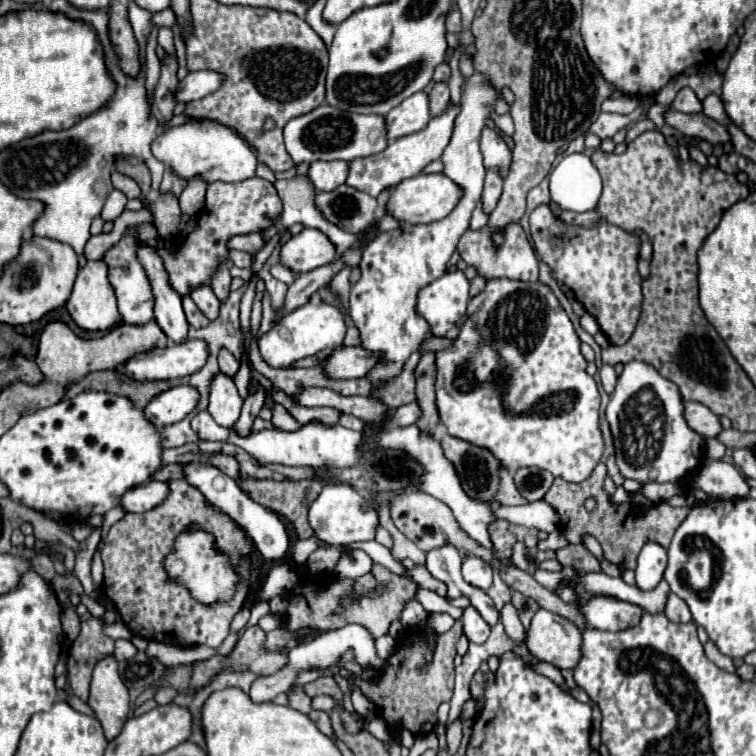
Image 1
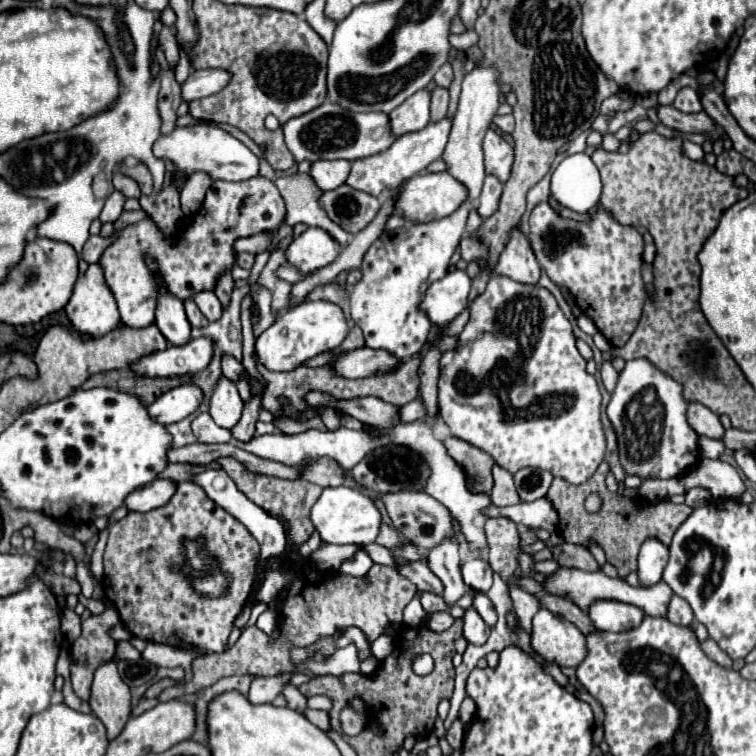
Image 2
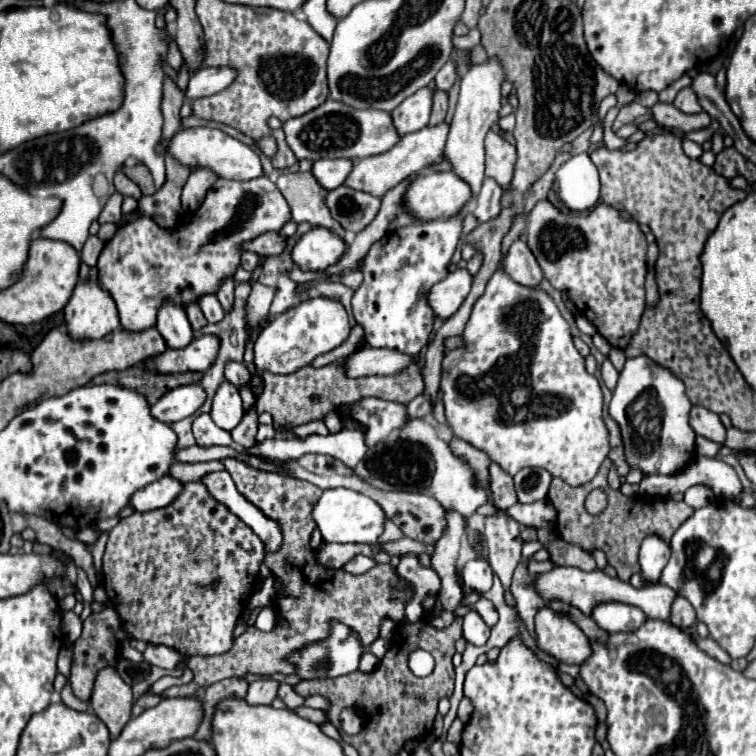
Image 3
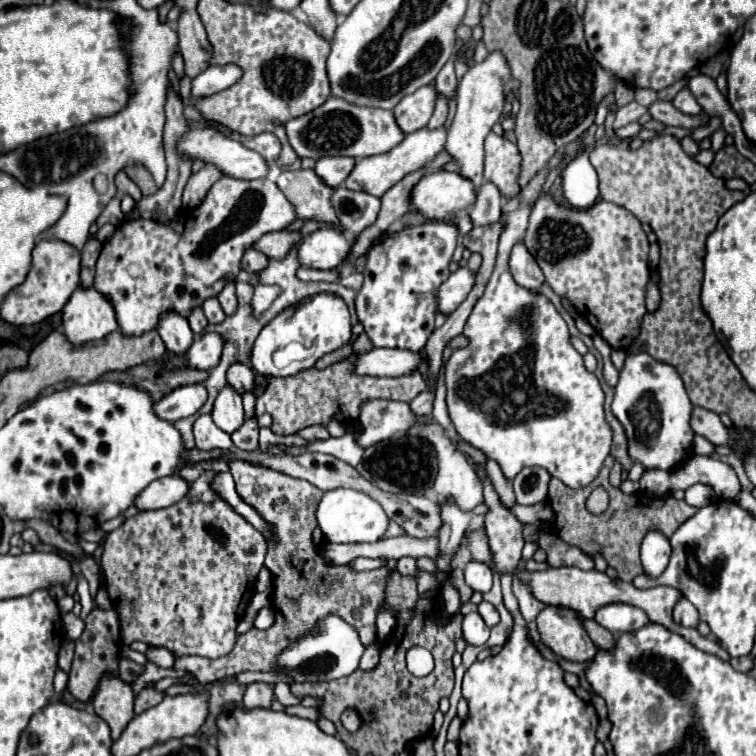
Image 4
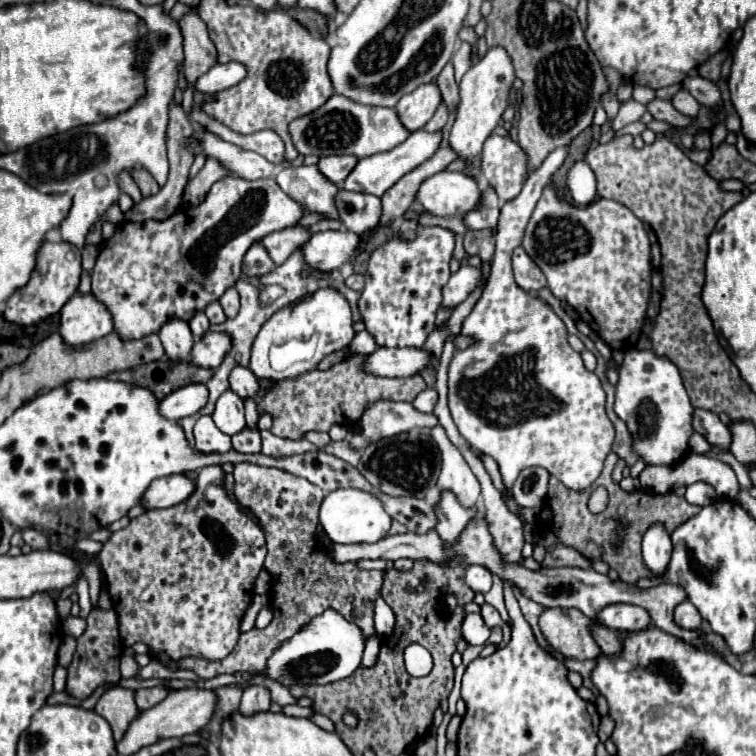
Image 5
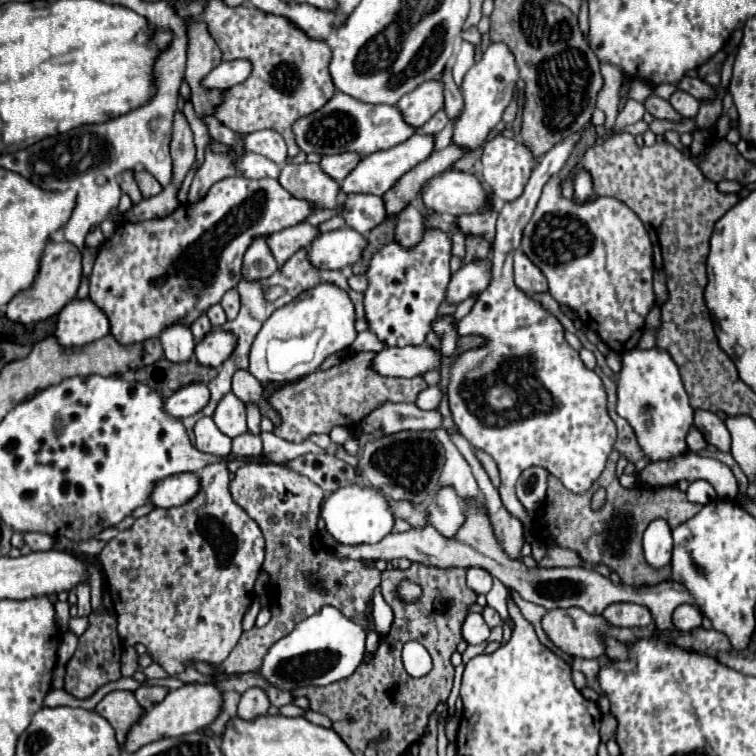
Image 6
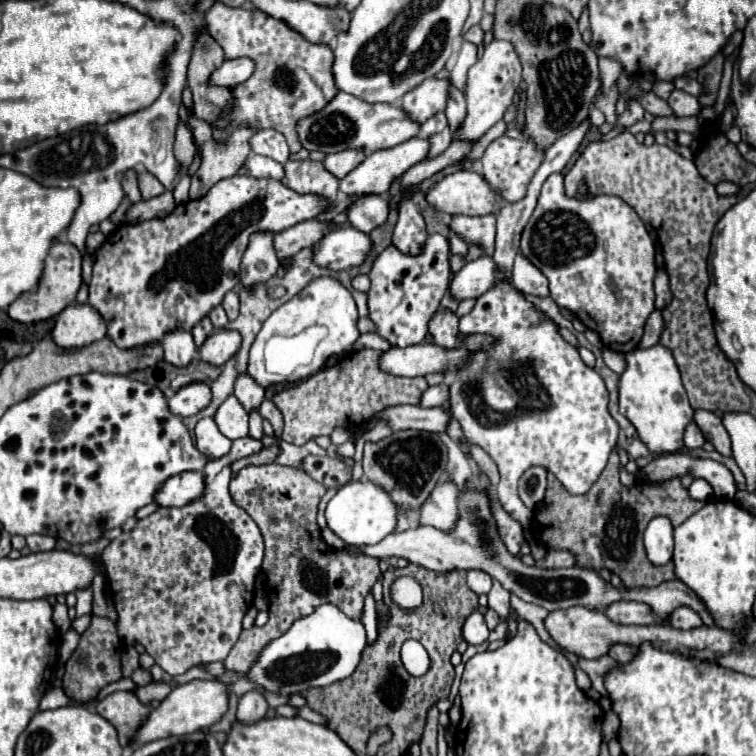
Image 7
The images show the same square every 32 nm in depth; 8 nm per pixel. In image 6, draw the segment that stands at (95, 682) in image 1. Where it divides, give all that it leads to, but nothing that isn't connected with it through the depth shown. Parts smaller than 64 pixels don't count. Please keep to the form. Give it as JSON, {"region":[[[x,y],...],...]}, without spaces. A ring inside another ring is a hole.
{"region":[[[110,692],[104,696],[104,700],[98,702],[96,712],[100,716],[104,716],[112,728],[116,730],[116,738],[120,744],[126,742],[126,736],[130,732],[130,728],[142,718],[142,714],[146,712],[138,702],[134,692]]]}

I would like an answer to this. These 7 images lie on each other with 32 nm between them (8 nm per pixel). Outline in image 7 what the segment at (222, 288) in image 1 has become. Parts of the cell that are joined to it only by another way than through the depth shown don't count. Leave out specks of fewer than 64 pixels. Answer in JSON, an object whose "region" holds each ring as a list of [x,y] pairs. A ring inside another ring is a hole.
{"region":[[[234,290],[228,292],[226,298],[224,298],[224,302],[222,302],[222,306],[224,306],[228,318],[230,320],[236,320],[236,316],[238,316],[238,294]]]}

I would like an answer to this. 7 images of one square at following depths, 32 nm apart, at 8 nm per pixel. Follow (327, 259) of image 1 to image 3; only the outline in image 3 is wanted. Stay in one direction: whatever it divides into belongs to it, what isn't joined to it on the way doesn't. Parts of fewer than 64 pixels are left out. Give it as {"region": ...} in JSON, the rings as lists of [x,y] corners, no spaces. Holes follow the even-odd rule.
{"region":[[[312,228],[292,248],[292,258],[302,270],[326,270],[346,250],[346,240],[328,228]]]}

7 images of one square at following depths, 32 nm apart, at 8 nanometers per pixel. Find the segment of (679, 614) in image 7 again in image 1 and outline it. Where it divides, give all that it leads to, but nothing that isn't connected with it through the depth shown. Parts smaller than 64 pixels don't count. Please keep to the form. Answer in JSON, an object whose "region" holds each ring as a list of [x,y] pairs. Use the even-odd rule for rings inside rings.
{"region":[[[670,594],[668,602],[666,602],[666,608],[664,608],[664,614],[668,616],[670,622],[676,622],[676,624],[692,622],[692,614],[690,614],[688,604],[684,600],[680,600],[676,594]]]}

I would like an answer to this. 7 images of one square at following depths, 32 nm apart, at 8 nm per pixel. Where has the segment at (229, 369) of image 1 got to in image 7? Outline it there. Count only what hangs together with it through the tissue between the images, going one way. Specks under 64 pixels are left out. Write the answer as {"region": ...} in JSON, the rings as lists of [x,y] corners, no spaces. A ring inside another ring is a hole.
{"region":[[[244,374],[244,376],[238,376],[236,380],[234,396],[240,400],[246,412],[254,412],[254,410],[260,410],[260,404],[264,400],[264,388],[260,388],[258,384],[252,384],[252,378]]]}

